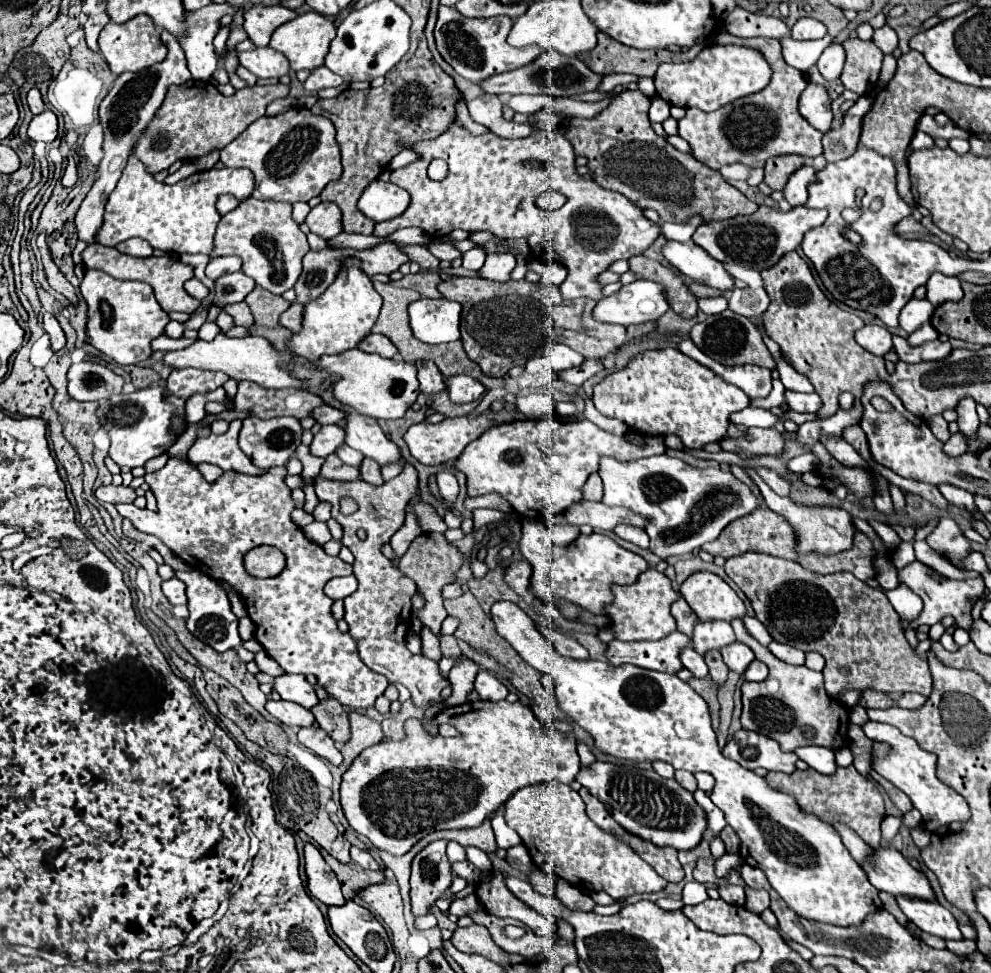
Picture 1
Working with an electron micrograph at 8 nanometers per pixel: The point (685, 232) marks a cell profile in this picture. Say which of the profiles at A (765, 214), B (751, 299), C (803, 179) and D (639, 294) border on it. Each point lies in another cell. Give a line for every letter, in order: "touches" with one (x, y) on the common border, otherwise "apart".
A: touches (695, 230)
B: apart
C: apart
D: apart

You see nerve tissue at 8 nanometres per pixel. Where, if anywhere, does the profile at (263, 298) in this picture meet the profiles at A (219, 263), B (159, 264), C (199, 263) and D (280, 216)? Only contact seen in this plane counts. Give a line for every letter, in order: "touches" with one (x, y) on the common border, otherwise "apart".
A: apart
B: apart
C: apart
D: touches (267, 290)

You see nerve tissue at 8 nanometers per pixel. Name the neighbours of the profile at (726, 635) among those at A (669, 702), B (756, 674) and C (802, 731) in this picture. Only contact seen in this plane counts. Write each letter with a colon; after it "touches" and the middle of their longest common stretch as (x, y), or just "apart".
A: apart
B: apart
C: touches (733, 631)

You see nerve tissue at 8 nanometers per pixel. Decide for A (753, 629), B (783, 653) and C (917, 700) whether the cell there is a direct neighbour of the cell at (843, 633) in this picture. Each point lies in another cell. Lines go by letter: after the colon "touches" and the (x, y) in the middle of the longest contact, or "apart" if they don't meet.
A: touches (764, 627)
B: touches (790, 645)
C: touches (914, 692)

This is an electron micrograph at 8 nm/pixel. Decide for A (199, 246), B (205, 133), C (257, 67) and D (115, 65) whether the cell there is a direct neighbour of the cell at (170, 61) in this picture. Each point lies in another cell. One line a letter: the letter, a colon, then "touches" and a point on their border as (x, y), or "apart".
A: touches (108, 197)
B: touches (164, 97)
C: apart
D: touches (151, 64)

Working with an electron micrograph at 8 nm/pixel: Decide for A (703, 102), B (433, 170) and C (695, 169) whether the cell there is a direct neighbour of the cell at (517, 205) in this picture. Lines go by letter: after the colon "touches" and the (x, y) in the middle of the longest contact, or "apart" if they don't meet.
A: apart
B: touches (439, 160)
C: touches (616, 192)

